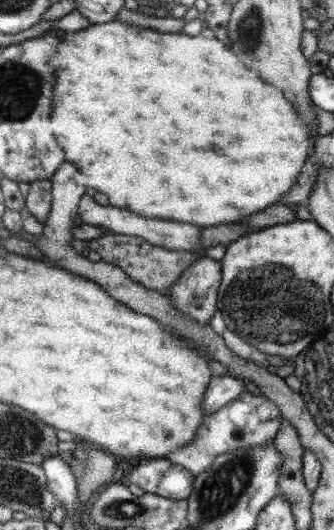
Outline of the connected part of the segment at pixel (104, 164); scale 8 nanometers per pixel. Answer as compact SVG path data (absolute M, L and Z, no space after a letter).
M112 20L64 32L61 44L62 51L58 51L58 55L54 55L54 59L49 61L49 65L54 65L54 72L58 71L58 83L54 83L54 111L50 115L53 135L62 151L66 151L65 161L86 177L85 187L92 187L94 191L105 195L110 207L128 210L146 218L174 220L203 228L236 222L246 215L252 215L254 211L272 205L272 201L278 201L278 197L284 195L290 185L296 185L296 175L300 174L300 167L305 165L304 159L310 156L312 138L309 128L305 127L305 123L301 123L300 115L297 115L285 96L282 97L282 93L268 85L265 80L260 81L256 71L244 69L245 66L221 40L208 39L200 34L192 36L182 32L157 32L151 28Z

